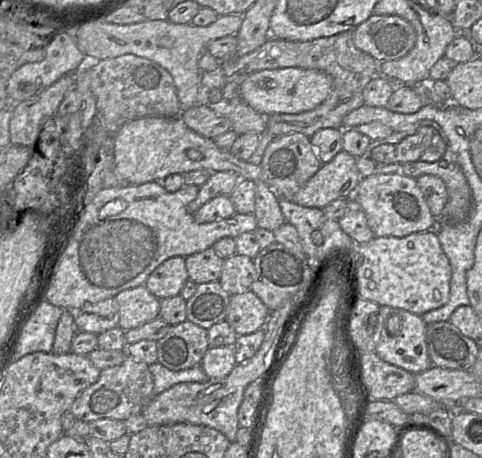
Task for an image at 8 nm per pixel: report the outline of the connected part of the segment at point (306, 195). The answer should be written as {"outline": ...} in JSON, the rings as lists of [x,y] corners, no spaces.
{"outline":[[[341,150],[331,161],[325,164],[322,163],[316,174],[293,196],[292,202],[304,207],[322,209],[338,198],[353,198],[361,178],[361,174],[357,168],[357,157],[345,150]]]}

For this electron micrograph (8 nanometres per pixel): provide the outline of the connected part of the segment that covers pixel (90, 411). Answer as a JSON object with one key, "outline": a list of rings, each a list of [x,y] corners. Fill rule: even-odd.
{"outline":[[[127,356],[122,364],[102,370],[98,380],[78,395],[69,411],[76,420],[87,423],[99,419],[125,421],[142,413],[154,397],[153,388],[154,380],[149,365]]]}

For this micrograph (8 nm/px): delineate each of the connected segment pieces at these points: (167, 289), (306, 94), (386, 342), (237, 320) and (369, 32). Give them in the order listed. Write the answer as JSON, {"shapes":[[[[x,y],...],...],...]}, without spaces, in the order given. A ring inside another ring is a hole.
{"shapes":[[[[174,256],[155,268],[144,285],[158,299],[163,300],[180,295],[188,280],[185,258]]],[[[285,67],[261,70],[248,75],[240,85],[240,94],[249,106],[261,114],[297,114],[320,105],[329,95],[331,87],[331,77],[322,71]]],[[[382,305],[379,307],[375,325],[374,331],[380,334],[375,353],[382,360],[413,374],[419,374],[432,366],[426,343],[427,324],[421,315]]],[[[251,290],[230,296],[226,321],[238,336],[252,334],[263,329],[270,310]]],[[[371,15],[353,31],[353,41],[379,62],[405,56],[416,44],[413,25],[396,15]]]]}

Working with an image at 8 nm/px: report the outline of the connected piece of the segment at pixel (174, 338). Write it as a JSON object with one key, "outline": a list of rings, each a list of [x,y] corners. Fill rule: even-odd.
{"outline":[[[185,320],[172,326],[158,342],[158,362],[173,371],[200,365],[208,344],[208,331]]]}

